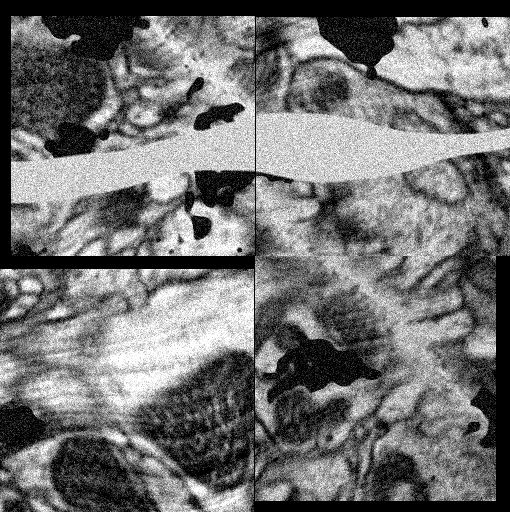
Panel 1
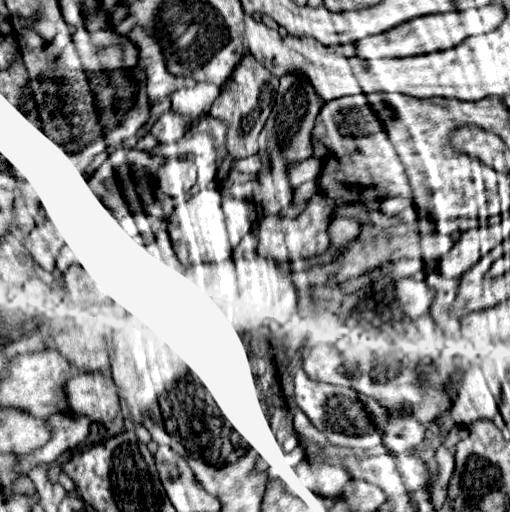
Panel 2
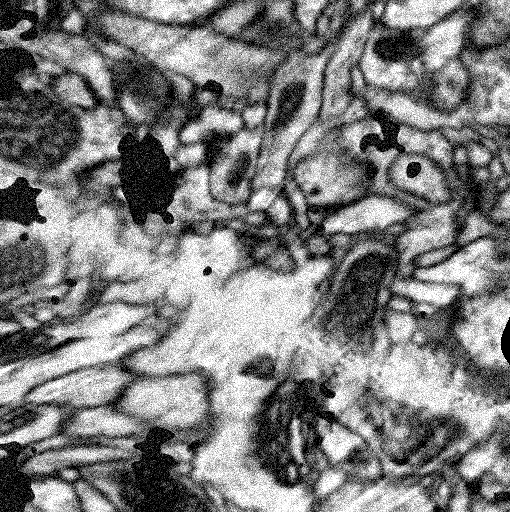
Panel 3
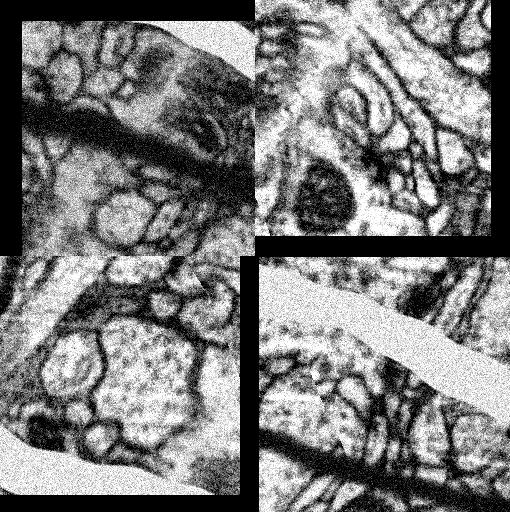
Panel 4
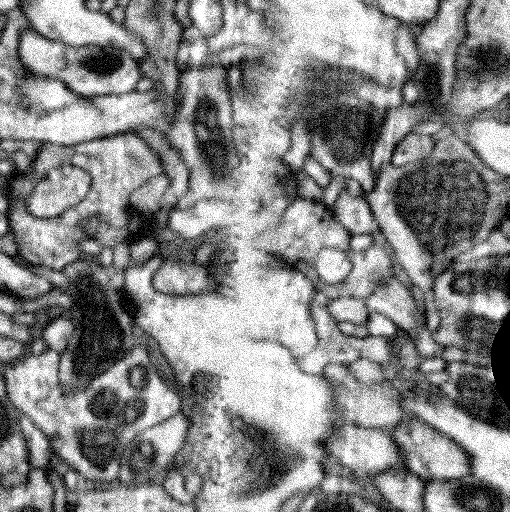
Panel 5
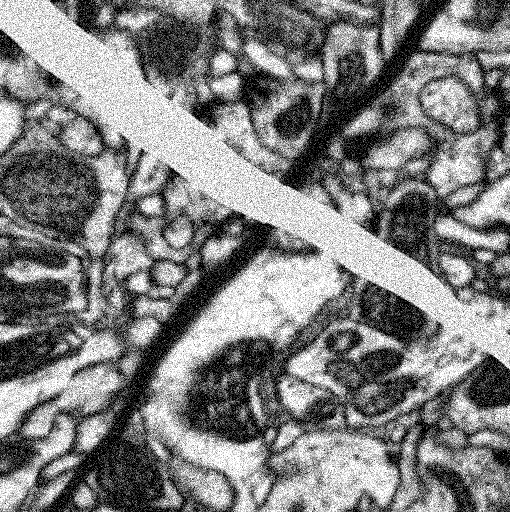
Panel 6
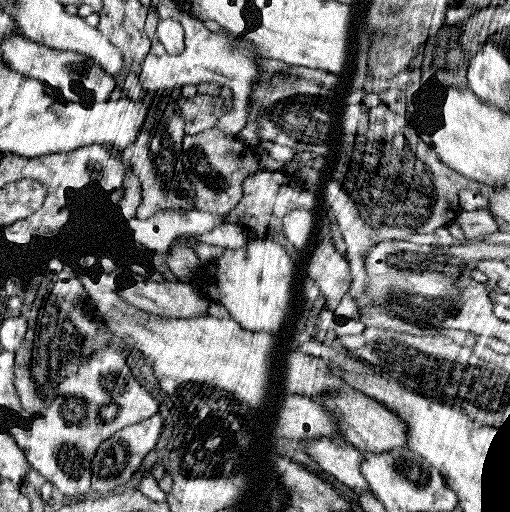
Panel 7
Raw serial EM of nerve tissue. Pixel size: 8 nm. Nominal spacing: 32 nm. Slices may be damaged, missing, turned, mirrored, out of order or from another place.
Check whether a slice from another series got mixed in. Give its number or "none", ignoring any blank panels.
4

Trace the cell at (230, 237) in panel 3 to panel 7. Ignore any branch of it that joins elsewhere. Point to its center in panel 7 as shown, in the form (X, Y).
(259, 290)

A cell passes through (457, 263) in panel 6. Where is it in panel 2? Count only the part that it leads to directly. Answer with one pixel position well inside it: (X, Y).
(417, 300)

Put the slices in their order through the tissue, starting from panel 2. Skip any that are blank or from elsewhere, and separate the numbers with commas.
2, 1, 7, 5, 6, 3

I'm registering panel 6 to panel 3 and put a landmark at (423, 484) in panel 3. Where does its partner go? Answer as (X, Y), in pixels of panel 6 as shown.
(380, 430)

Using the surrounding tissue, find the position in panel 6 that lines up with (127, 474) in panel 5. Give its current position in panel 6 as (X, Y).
(336, 422)

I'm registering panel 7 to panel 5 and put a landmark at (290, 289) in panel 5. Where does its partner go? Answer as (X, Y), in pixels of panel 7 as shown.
(269, 266)

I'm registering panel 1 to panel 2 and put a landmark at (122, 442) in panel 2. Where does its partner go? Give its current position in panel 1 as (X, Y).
(78, 436)

